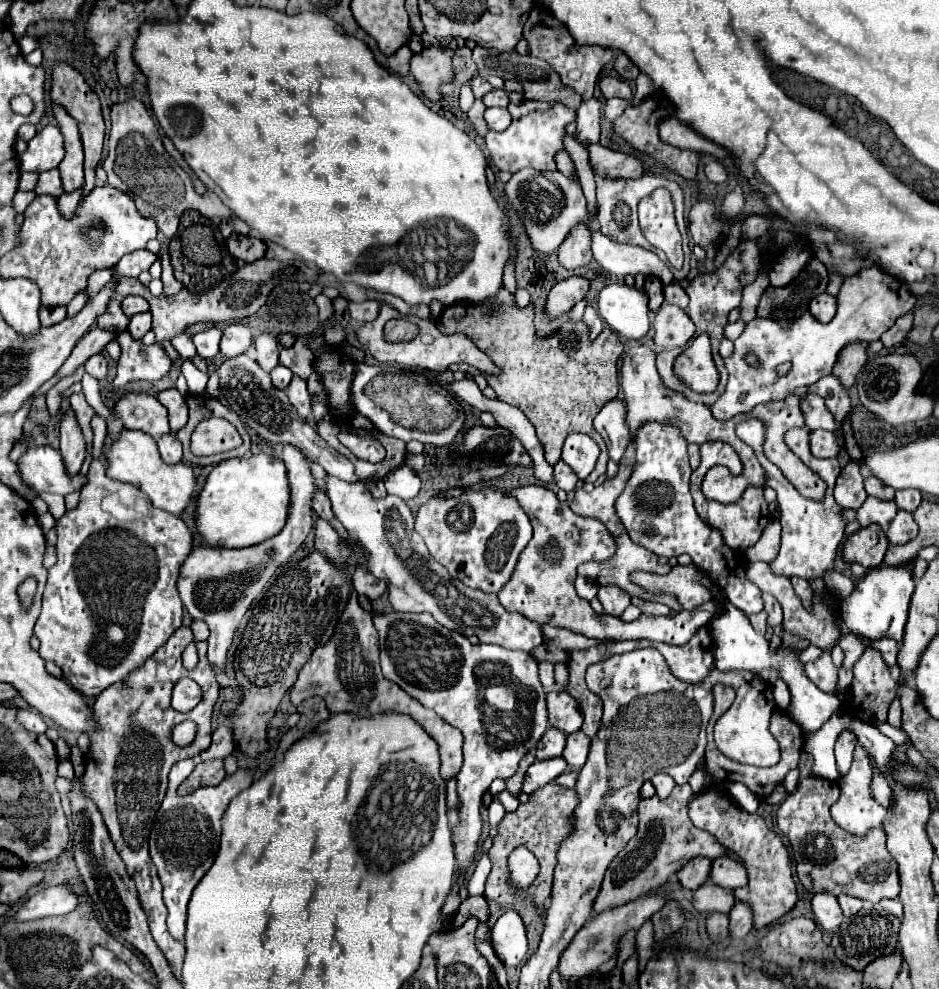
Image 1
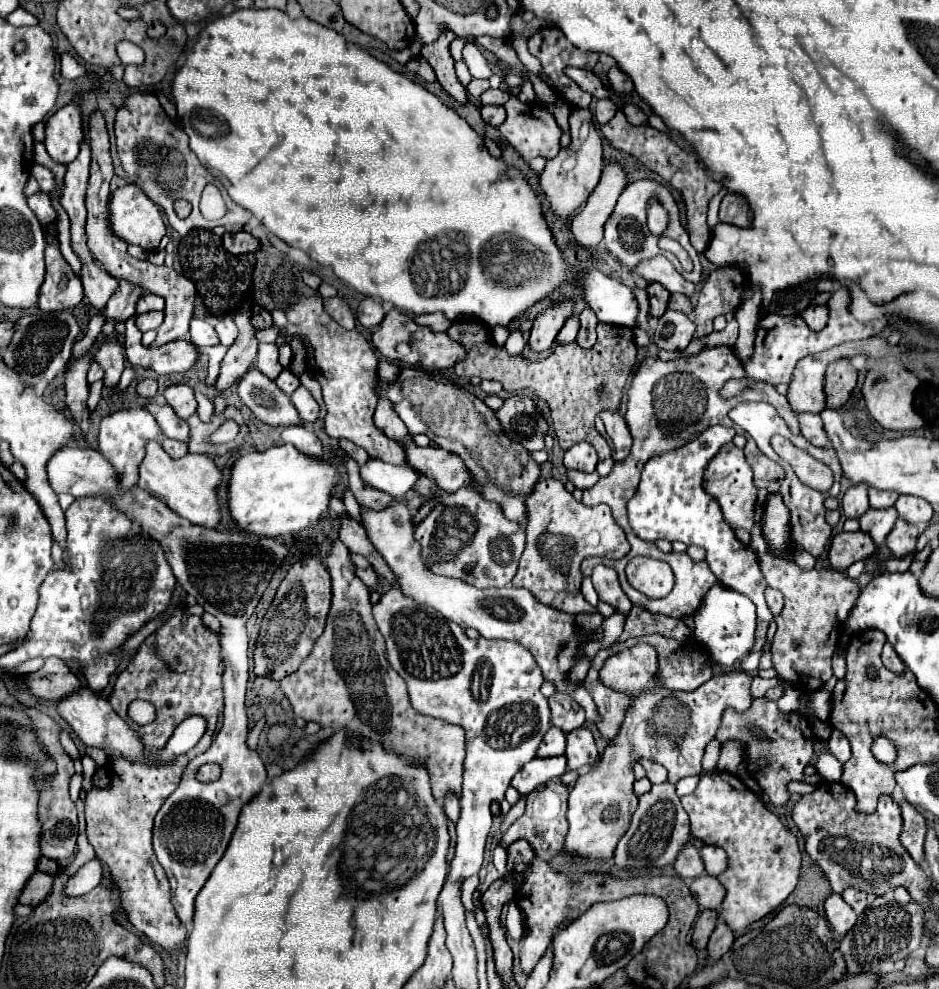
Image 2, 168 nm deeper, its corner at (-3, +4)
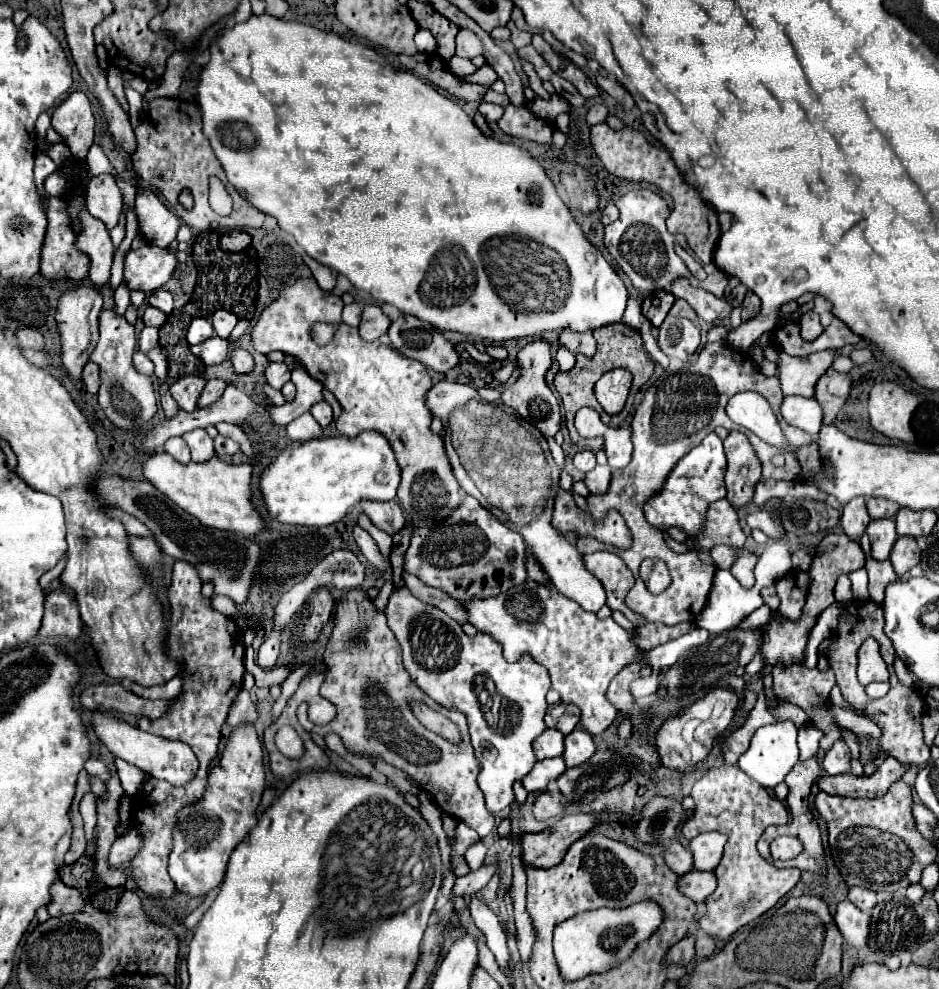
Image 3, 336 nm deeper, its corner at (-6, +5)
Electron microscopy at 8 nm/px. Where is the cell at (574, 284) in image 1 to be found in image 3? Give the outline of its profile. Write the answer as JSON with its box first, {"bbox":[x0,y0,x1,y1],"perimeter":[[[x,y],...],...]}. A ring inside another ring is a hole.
{"bbox":[502,341,560,437],"perimeter":[[[546,341],[528,343],[516,357],[516,369],[518,369],[520,377],[510,387],[506,387],[502,391],[502,401],[506,405],[510,405],[512,409],[516,409],[520,417],[524,417],[534,427],[538,427],[544,437],[554,437],[560,431],[560,403],[558,403],[556,395],[550,391],[550,387],[546,385],[546,379],[544,379],[546,371],[552,365],[550,349],[552,349],[552,345],[546,343]]]}

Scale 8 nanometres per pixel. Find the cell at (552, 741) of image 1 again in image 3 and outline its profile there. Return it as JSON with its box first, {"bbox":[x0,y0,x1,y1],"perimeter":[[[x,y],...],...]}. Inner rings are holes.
{"bbox":[534,729,564,759],"perimeter":[[[546,729],[536,741],[534,741],[534,755],[536,759],[548,759],[548,757],[560,757],[564,749],[564,735],[556,729]]]}

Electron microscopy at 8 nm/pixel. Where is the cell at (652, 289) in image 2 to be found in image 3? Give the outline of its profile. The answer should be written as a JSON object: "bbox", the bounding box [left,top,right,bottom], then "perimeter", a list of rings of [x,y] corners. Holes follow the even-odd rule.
{"bbox":[642,291,674,327],"perimeter":[[[656,291],[656,293],[652,293],[650,297],[644,299],[642,313],[652,323],[652,327],[660,327],[662,321],[664,321],[664,317],[666,317],[666,313],[672,307],[672,303],[674,303],[674,295],[672,293]]]}

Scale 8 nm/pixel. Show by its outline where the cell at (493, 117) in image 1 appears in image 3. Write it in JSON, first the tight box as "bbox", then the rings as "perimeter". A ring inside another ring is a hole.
{"bbox":[478,103,504,121],"perimeter":[[[480,103],[480,107],[478,107],[478,111],[486,117],[486,121],[498,121],[500,119],[500,115],[504,113],[504,109],[500,107],[500,105],[494,105],[494,103]]]}

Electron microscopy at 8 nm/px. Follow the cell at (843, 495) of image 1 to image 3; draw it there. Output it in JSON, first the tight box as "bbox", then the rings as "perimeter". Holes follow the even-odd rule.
{"bbox":[840,499,870,541],"perimeter":[[[852,499],[850,503],[846,503],[842,519],[840,519],[840,527],[852,541],[860,541],[868,523],[870,523],[870,515],[866,511],[864,499]]]}

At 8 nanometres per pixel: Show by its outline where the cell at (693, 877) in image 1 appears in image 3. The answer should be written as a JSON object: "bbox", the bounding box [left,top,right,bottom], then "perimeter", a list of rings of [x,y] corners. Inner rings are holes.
{"bbox":[664,841,692,875],"perimeter":[[[672,841],[664,851],[664,861],[676,875],[684,875],[692,871],[692,855],[688,855],[688,849],[680,841]]]}

